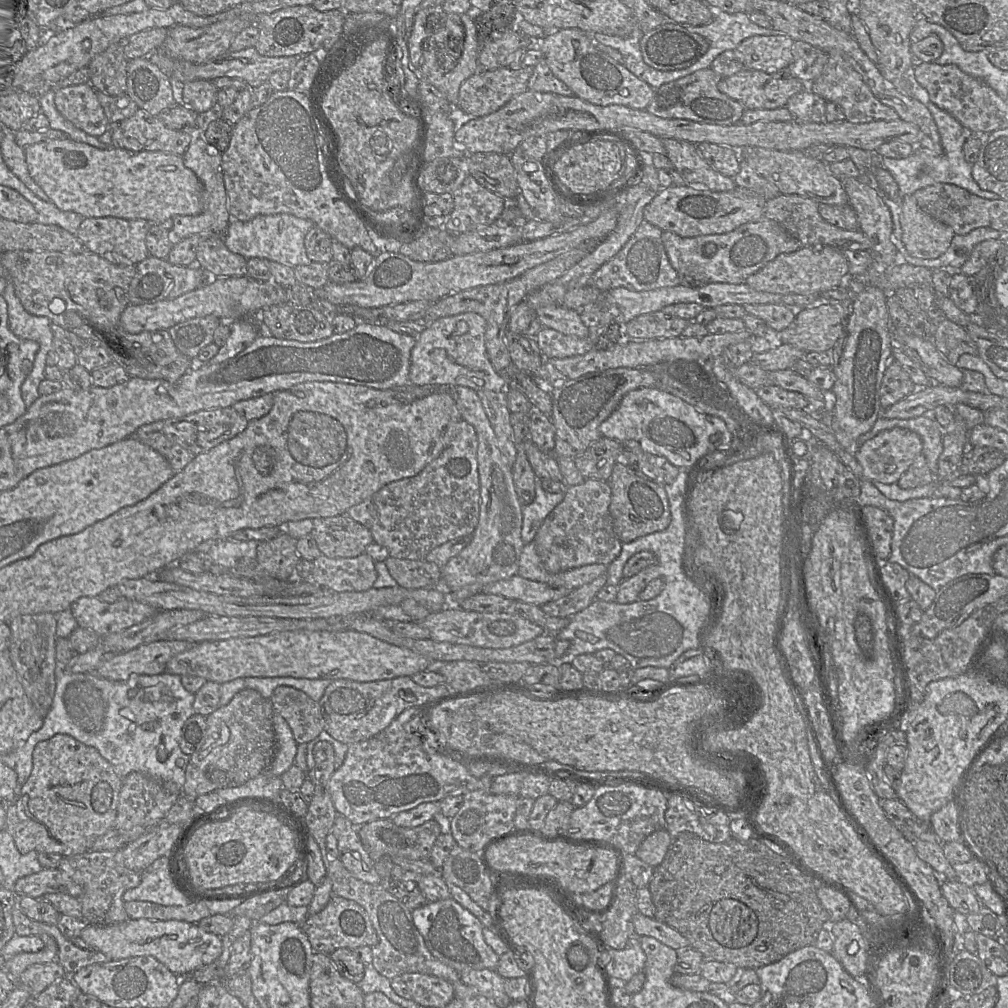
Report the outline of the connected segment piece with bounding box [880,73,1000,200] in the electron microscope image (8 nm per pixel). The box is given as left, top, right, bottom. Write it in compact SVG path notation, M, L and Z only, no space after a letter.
M913 73L912 81L916 86L916 95L914 96L926 105L933 117L940 135L943 153L939 156L936 156L927 149L915 148L914 152L906 158L894 159L880 157L880 165L889 171L899 187L900 199L907 195L913 195L918 189L936 183L953 184L981 198L989 200L999 199L1000 197L998 194L981 189L973 179L973 164L967 162L963 155L963 145L970 133L958 122L957 119L951 116L948 112L937 107L929 100L927 93L924 90L918 88Z

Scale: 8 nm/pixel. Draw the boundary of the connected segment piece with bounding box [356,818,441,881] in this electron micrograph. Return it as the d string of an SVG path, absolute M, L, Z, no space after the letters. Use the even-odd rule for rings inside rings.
M389 818L365 823L356 828L363 848L373 860L375 870L382 881L395 880L391 878L390 856L400 856L411 860L429 860L432 846L441 834L440 825L433 819L413 828L399 827Z

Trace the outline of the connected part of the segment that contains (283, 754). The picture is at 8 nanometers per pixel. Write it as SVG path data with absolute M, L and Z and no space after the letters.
M273 713L273 730L275 733L275 756L270 765L270 772L280 777L293 764L297 743L286 720L278 713Z

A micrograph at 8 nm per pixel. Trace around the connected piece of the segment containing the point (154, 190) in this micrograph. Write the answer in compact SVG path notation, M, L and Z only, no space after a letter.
M48 139L23 148L30 176L48 200L63 211L73 211L83 218L116 217L144 219L151 224L167 225L176 215L194 216L204 210L204 187L196 174L184 165L180 155L163 151L130 151L115 146L105 149L68 139Z

